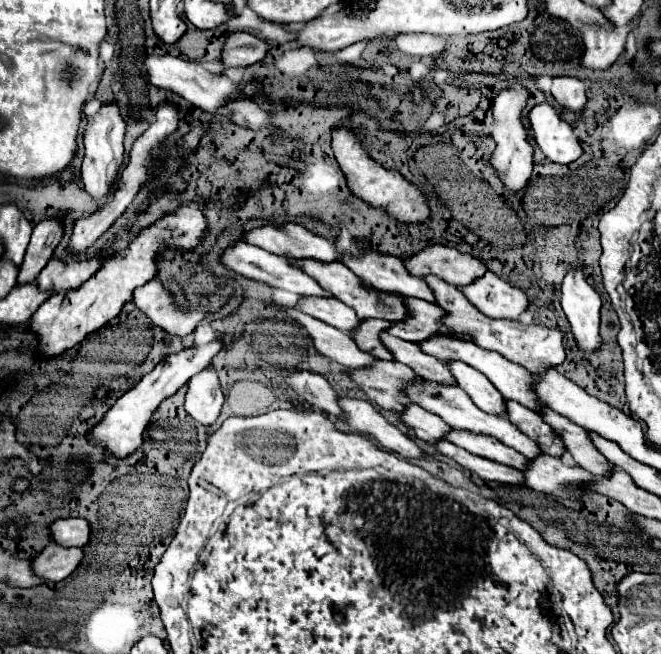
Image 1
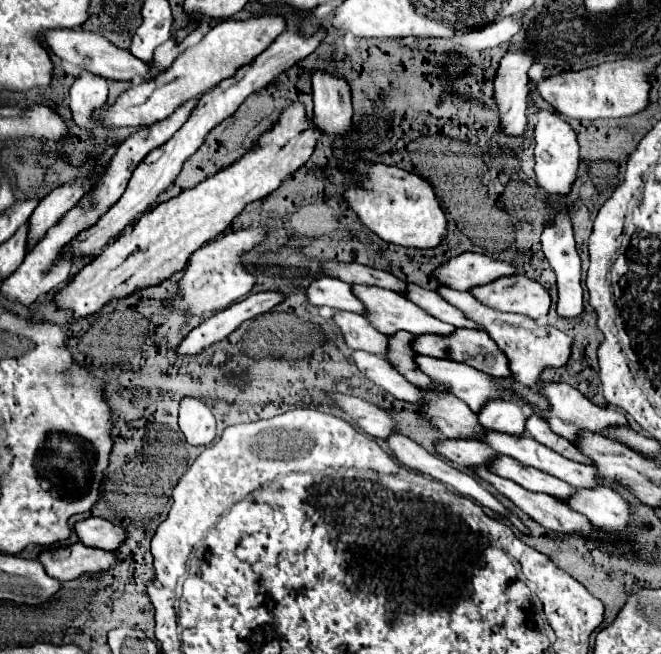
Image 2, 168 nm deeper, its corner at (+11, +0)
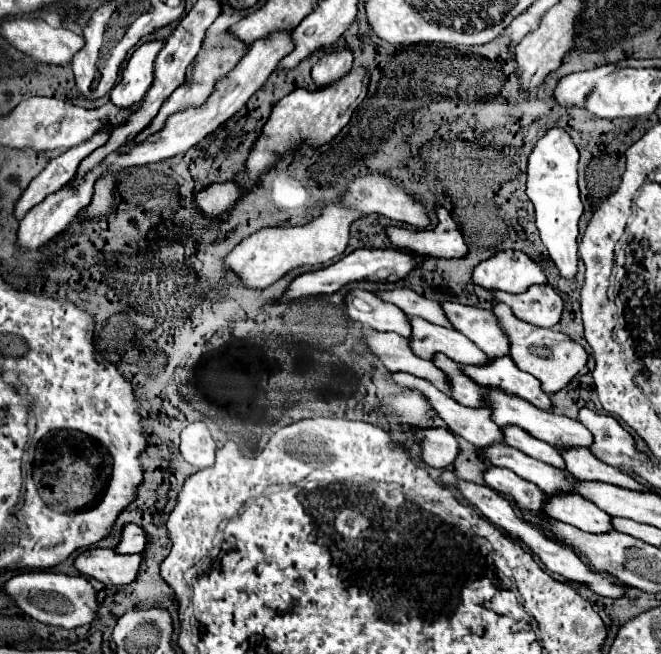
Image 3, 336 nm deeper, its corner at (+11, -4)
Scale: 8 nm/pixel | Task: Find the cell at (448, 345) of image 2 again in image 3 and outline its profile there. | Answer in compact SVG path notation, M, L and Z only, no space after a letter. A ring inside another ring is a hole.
M495 357L485 365L459 365L459 367L467 377L471 377L479 385L497 385L507 393L517 393L519 397L525 397L525 401L537 405L539 409L551 409L551 401L541 391L539 381L533 375L517 369L511 357Z

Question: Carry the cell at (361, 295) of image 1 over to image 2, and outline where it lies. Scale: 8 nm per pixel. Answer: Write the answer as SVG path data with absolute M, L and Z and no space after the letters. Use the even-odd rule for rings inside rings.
M353 285L355 295L365 303L367 307L367 319L385 335L395 335L397 331L409 331L413 335L441 335L447 337L447 333L453 333L455 327L447 325L433 315L425 313L421 307L411 303L407 297L397 295L395 291L381 289L381 287L365 287L365 285Z

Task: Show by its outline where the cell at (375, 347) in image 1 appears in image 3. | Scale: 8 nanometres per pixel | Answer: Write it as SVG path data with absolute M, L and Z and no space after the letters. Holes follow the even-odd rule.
M435 353L435 357L431 359L433 365L441 371L445 371L447 375L447 385L449 385L449 395L465 405L465 407L481 407L481 393L477 393L477 383L469 377L465 377L461 373L461 369L457 369L457 363L449 361L449 357Z

